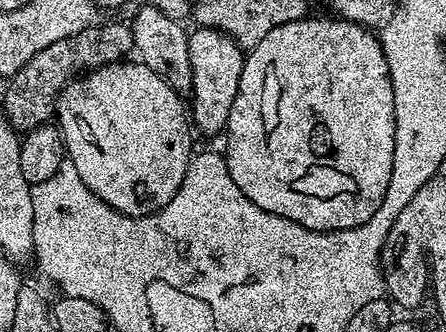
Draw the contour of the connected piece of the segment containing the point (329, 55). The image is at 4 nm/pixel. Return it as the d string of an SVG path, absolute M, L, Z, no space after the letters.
M306 18L275 26L259 46L248 49L243 74L239 78L239 94L235 94L235 106L231 106L231 118L223 133L223 155L235 186L239 186L255 206L322 234L363 226L363 222L379 210L379 202L383 202L387 194L387 182L391 182L391 166L395 158L395 94L391 90L391 74L387 70L387 58L381 49L378 33L364 24L353 24L340 18L328 19Z

